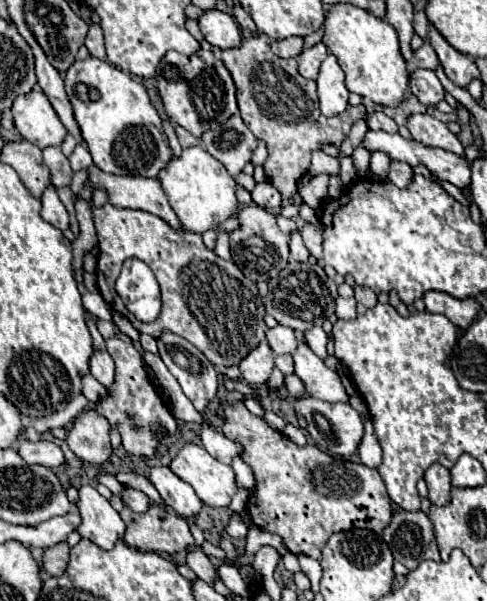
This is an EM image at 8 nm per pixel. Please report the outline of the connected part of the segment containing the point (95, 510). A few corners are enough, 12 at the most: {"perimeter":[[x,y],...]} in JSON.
{"perimeter":[[80,486],[76,532],[102,550],[124,536],[120,514]]}

